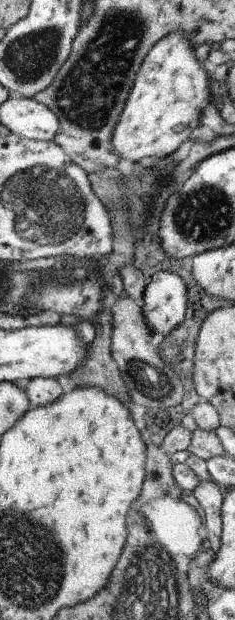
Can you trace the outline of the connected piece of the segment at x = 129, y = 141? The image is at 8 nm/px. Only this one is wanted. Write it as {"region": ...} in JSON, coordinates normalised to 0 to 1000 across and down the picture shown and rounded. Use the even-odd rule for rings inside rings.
{"region":[[[736,52],[677,65],[613,92],[604,108],[583,116],[574,150],[553,150],[536,163],[540,176],[523,174],[523,195],[506,197],[506,215],[489,215],[489,247],[532,256],[583,263],[643,263],[664,256],[694,256],[762,240],[838,205],[838,192],[855,176],[898,166],[889,124],[830,92],[830,76],[804,56],[779,52]]]}

